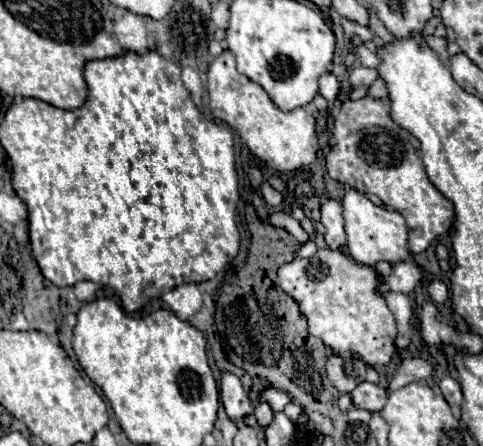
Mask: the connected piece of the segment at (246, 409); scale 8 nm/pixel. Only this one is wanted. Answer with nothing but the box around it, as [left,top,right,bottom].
[220,372,254,420]

